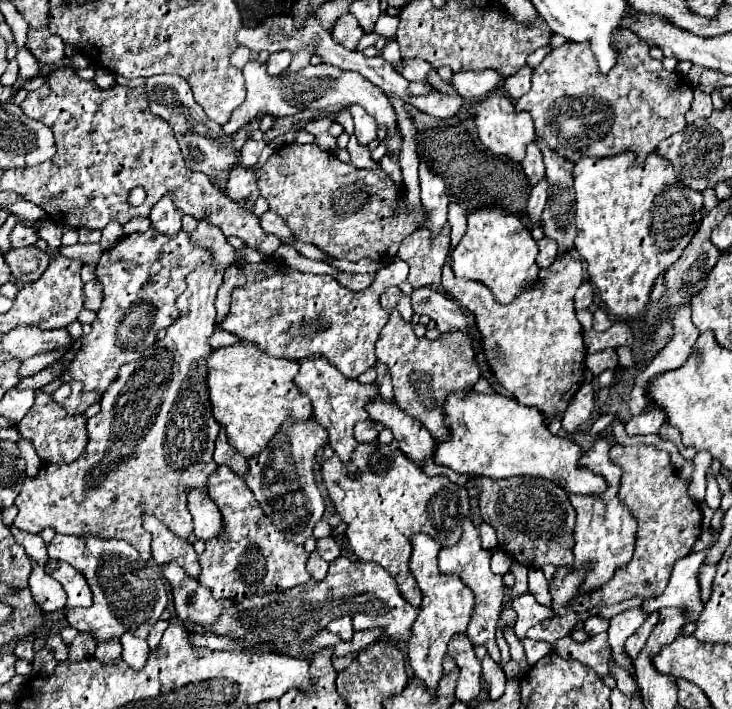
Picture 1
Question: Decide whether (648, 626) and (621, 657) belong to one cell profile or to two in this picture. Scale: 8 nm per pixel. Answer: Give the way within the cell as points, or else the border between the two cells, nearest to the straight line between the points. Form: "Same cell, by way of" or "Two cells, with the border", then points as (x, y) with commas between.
Two cells, with the border (633, 661), (628, 656), (628, 653), (625, 651), (624, 646), (625, 643), (642, 627), (642, 624), (646, 622), (646, 620), (649, 618), (649, 613)

